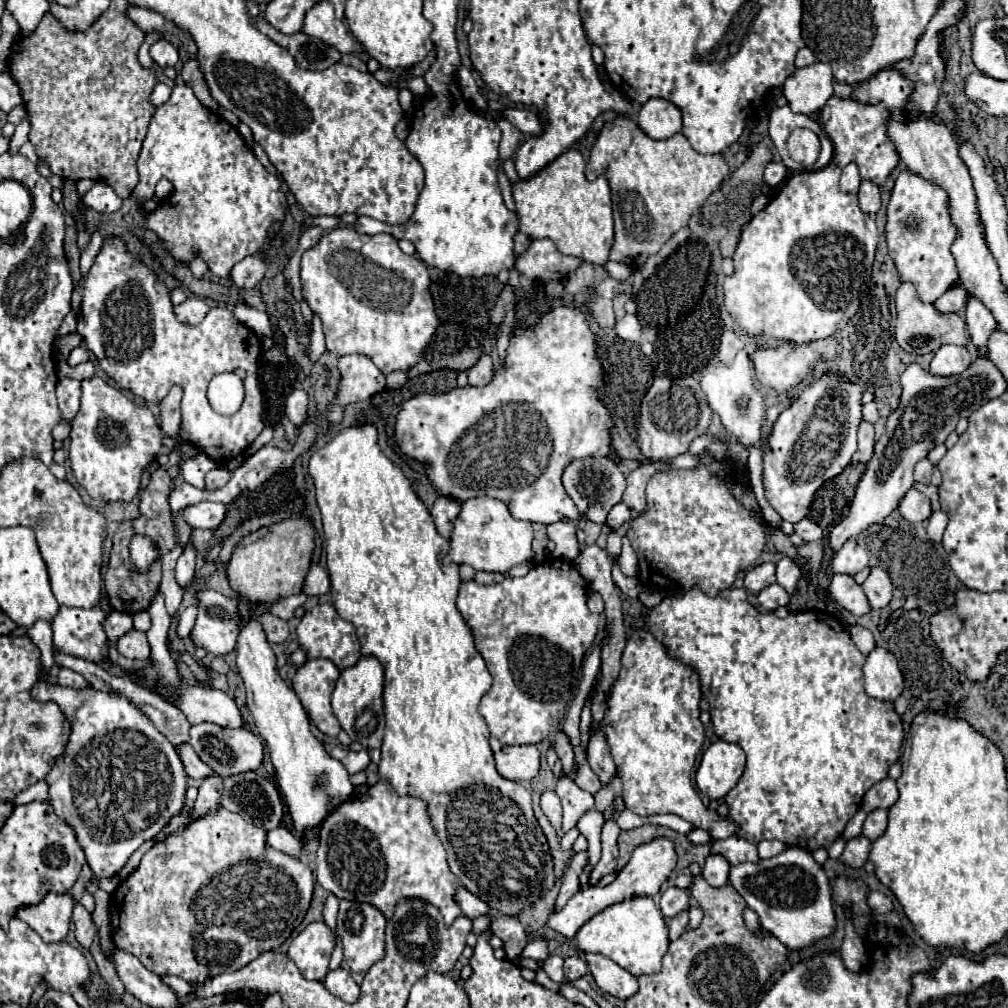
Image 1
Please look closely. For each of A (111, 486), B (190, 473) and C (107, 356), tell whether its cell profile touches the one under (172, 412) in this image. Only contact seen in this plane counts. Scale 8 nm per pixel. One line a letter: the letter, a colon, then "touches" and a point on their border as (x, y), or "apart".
A: touches (160, 429)
B: apart
C: touches (179, 403)

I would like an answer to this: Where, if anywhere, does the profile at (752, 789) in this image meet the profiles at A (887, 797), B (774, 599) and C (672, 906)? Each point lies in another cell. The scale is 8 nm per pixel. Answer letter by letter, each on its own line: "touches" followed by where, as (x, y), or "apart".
A: touches (868, 789)
B: touches (765, 610)
C: apart

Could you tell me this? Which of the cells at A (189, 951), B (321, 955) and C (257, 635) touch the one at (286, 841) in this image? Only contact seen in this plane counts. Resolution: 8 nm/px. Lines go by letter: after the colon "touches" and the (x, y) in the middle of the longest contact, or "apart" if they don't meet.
A: touches (279, 849)
B: apart
C: touches (297, 835)

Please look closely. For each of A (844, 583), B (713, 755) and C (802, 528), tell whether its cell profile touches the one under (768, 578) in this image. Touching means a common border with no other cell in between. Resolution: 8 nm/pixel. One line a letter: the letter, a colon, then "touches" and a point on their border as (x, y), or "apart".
A: apart
B: apart
C: apart

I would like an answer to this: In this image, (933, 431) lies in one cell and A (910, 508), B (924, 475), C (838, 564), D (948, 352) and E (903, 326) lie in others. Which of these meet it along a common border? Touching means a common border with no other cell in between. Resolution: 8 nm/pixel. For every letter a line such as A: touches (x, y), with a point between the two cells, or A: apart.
A: touches (903, 497)
B: touches (914, 468)
C: touches (844, 542)
D: touches (950, 375)
E: touches (965, 328)

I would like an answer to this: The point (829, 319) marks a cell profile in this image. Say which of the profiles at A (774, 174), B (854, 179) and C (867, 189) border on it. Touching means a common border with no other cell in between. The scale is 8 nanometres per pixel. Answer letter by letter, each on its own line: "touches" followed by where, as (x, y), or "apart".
A: touches (784, 180)
B: touches (841, 189)
C: touches (861, 209)

